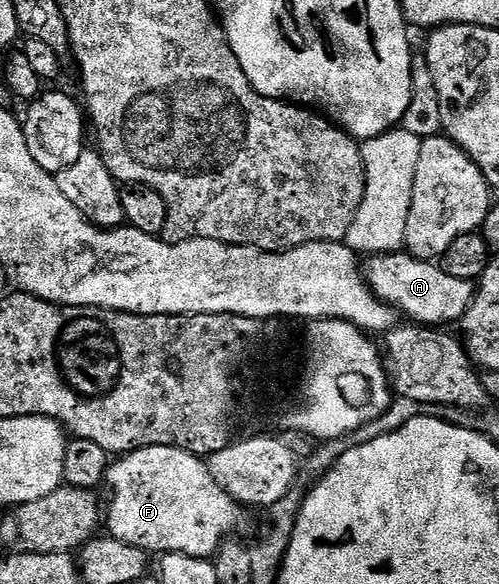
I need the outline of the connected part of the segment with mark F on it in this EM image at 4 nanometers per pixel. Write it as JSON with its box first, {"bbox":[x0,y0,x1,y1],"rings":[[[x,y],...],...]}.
{"bbox":[105,445,242,559],"rings":[[[159,445],[130,451],[110,462],[105,483],[113,494],[113,500],[107,503],[108,534],[150,553],[187,553],[187,557],[207,559],[217,554],[223,540],[232,536],[233,530],[241,523],[242,504],[231,498],[223,485],[219,485],[202,456],[183,449]]]}

